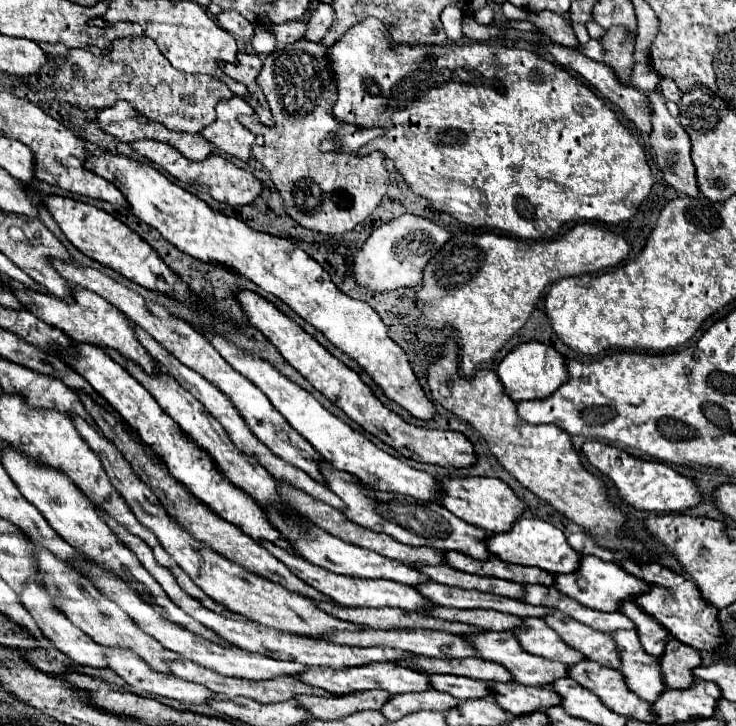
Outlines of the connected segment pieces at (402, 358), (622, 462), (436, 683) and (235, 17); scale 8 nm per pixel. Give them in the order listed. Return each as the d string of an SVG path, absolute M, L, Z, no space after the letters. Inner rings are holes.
M102 151L100 155L86 157L84 167L114 183L126 197L130 213L134 213L150 227L158 229L160 235L180 251L200 261L216 261L220 265L226 265L246 279L254 281L260 289L276 295L286 305L290 305L302 319L322 331L328 341L332 341L364 371L368 371L372 379L384 389L384 395L388 399L396 401L418 419L428 421L436 415L436 409L420 387L404 349L388 337L386 325L382 323L378 313L368 303L356 301L342 293L332 283L328 271L324 271L318 261L306 255L292 241L254 231L244 221L214 211L196 195L168 181L166 175L162 175L158 169L136 159Z
M586 441L582 445L582 451L584 451L586 459L614 483L620 499L638 511L672 513L672 511L690 509L700 503L700 493L698 493L696 485L664 463L636 459L636 457L628 455L626 451L620 451L612 445L598 443L598 441Z
M428 675L430 687L442 693L450 693L452 697L464 699L480 699L488 695L488 685L478 679L468 679L460 675Z
M224 11L222 15L218 15L218 23L222 29L238 37L250 37L254 33L254 25L248 19L244 19L238 11Z

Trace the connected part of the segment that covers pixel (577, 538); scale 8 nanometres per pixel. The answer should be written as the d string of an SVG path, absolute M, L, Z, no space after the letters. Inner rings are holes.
M586 531L570 535L570 537L568 537L568 543L570 543L572 549L578 551L580 555L594 555L594 557L606 559L606 561L612 561L612 559L614 559L614 551L600 547L600 545L594 541L594 537L592 537L590 533L586 533Z

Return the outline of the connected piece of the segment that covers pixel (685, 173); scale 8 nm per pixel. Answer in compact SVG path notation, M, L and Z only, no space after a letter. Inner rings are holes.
M656 93L650 95L652 101L652 133L650 133L650 143L652 149L656 153L656 161L664 173L664 179L668 185L672 185L678 193L684 193L688 197L698 197L700 189L698 189L698 181L696 181L696 173L694 173L694 163L690 159L690 137L688 133L682 129L682 125L678 123L678 119L674 119L668 109L664 107L664 99Z

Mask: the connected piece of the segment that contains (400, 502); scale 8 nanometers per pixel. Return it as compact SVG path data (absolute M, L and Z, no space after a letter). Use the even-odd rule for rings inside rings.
M328 461L320 463L320 473L324 475L326 485L346 503L344 515L360 527L366 527L376 533L386 533L394 537L396 541L402 541L414 547L426 545L426 547L440 549L440 551L460 551L474 559L486 559L490 555L488 549L484 549L484 541L480 541L480 537L488 537L488 533L482 531L480 527L474 527L458 519L448 509L438 505L436 501L418 501L414 497L406 497L400 493L372 489L364 485L358 477L352 477L346 471L334 469L332 463Z

